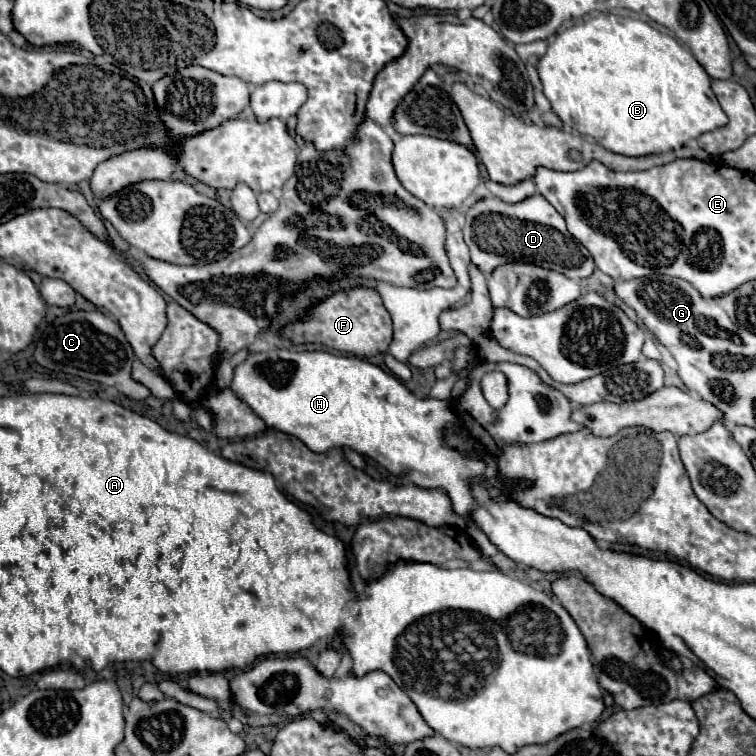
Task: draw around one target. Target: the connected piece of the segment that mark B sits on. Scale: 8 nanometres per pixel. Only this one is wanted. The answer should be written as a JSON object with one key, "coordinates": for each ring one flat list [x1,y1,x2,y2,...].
{"coordinates":[[610,13,594,15,584,23,572,25,552,39,536,69,542,91,562,123,570,125,584,137,594,137,596,143,604,145,606,149,628,157,678,149,686,141,728,123,726,113,720,109,710,89,710,77,694,59,690,47,676,35,672,39,640,19]]}

